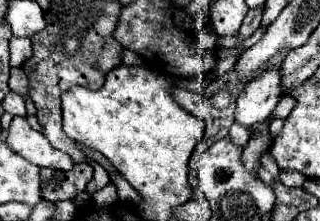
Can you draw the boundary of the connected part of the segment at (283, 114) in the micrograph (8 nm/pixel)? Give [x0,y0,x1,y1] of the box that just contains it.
[273,96,297,118]

